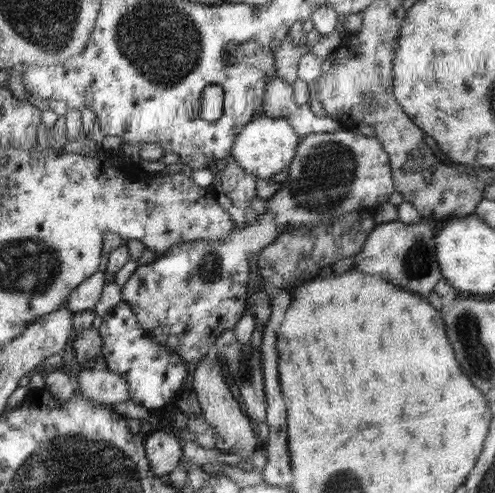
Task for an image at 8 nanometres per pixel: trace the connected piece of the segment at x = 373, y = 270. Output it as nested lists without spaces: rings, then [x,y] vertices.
[[[420,220],[406,224],[402,221],[378,222],[370,232],[363,248],[355,255],[353,269],[380,276],[409,292],[429,296],[443,277],[436,259],[436,228],[432,221]]]

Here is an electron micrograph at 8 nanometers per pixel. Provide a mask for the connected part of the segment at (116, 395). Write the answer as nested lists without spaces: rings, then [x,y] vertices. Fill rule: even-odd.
[[[104,367],[82,370],[78,376],[78,389],[86,399],[99,405],[115,405],[117,402],[130,402],[128,383],[120,374],[116,374]]]

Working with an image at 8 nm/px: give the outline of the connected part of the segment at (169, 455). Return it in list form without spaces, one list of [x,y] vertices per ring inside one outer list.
[[[165,429],[146,431],[147,455],[151,460],[152,472],[162,476],[170,473],[181,461],[183,446],[180,440]]]

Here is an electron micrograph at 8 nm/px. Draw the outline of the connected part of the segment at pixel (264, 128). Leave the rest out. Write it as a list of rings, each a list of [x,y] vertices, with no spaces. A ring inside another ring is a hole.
[[[266,115],[256,116],[242,131],[231,150],[231,156],[238,161],[246,172],[256,175],[259,179],[271,179],[273,176],[291,166],[292,159],[296,155],[298,133],[294,126],[283,118],[269,117]]]

